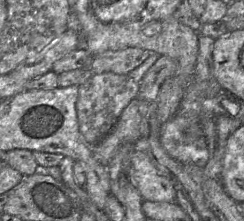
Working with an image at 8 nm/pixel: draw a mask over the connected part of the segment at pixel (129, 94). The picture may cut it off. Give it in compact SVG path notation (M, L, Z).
M104 72L92 76L79 86L76 103L79 131L90 145L100 142L114 127L126 106L136 98L139 83L128 74Z

